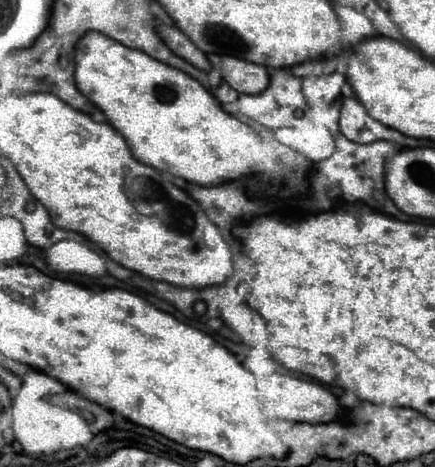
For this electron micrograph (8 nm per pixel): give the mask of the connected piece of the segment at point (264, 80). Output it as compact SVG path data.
M208 55L214 69L218 69L224 81L238 93L256 95L268 87L268 69L232 55Z

